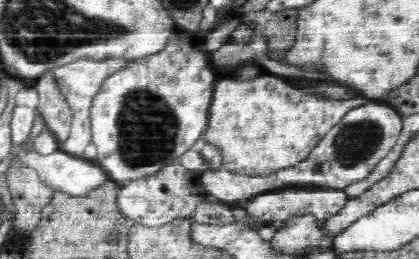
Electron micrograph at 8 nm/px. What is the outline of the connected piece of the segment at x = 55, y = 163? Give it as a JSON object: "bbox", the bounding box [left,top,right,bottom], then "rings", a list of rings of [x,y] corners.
{"bbox":[18,150,110,196],"rings":[[[32,150],[18,157],[23,166],[36,170],[46,186],[70,196],[82,196],[110,181],[106,170],[96,164],[95,160],[80,158],[62,150],[49,155],[41,155]]]}

